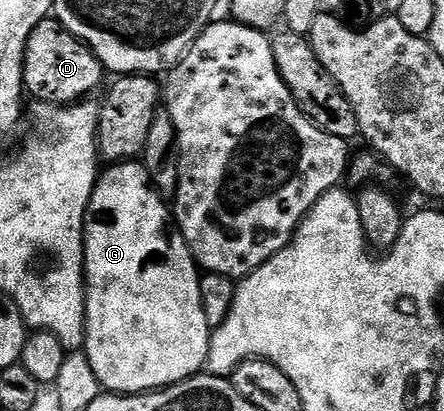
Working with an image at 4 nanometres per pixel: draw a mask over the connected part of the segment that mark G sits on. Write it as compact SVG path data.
M130 160L106 165L100 171L95 188L91 192L89 207L85 213L85 344L83 351L89 358L94 370L106 391L118 394L143 394L173 386L184 378L202 373L205 361L209 355L209 335L207 316L203 316L203 300L201 299L202 271L199 269L192 252L189 250L181 231L177 229L171 210L165 207L166 199L161 191L153 186L151 176L147 172L144 161Z

